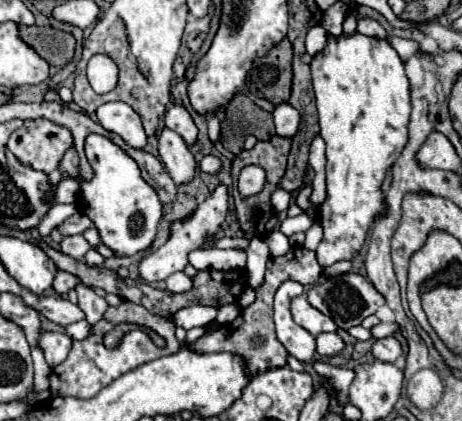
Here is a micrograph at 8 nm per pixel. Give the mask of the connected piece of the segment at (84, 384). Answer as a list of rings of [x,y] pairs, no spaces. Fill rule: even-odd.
[[[109,307],[103,319],[93,327],[91,335],[85,341],[73,341],[73,349],[67,357],[67,361],[63,361],[61,365],[53,367],[53,373],[59,377],[59,381],[51,381],[51,391],[53,397],[81,397],[81,399],[89,399],[95,397],[103,387],[107,387],[111,381],[115,381],[117,377],[121,377],[127,371],[133,371],[135,367],[159,359],[163,355],[173,355],[179,351],[179,343],[175,339],[175,325],[171,319],[159,317],[159,335],[163,339],[167,339],[167,347],[165,349],[157,349],[153,345],[153,341],[149,339],[149,335],[145,335],[141,329],[135,329],[131,333],[127,333],[117,349],[107,349],[103,345],[103,337],[107,331],[111,331],[116,327],[115,323],[111,321],[109,315]]]

